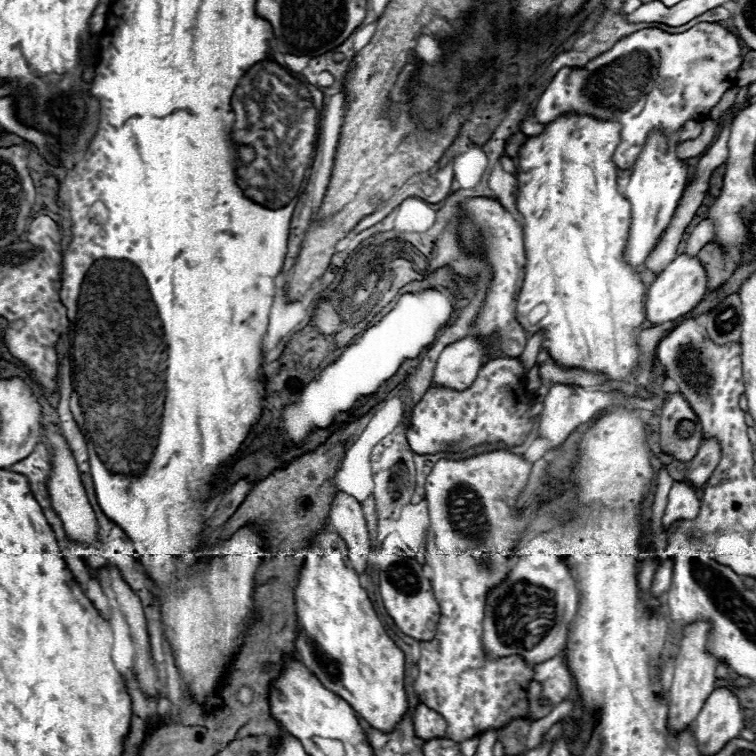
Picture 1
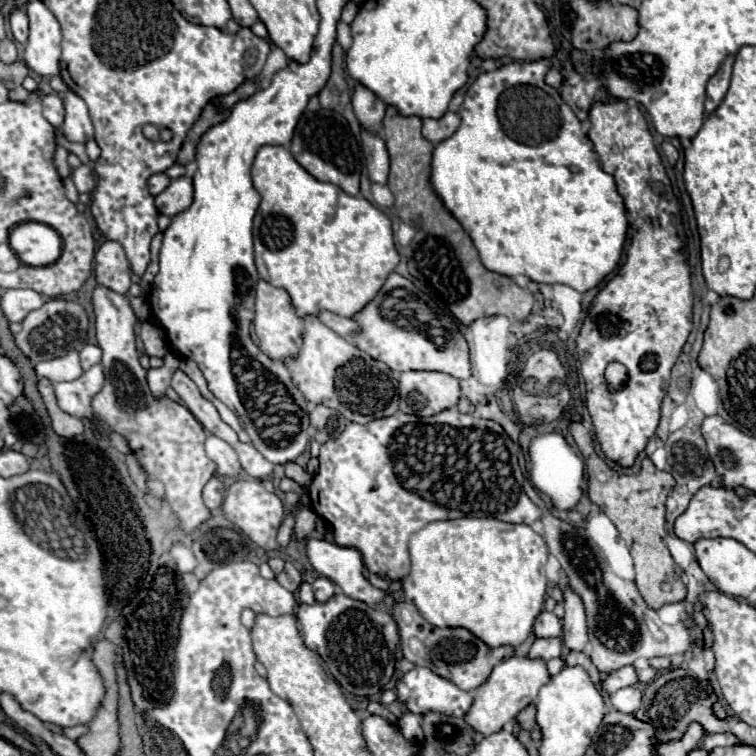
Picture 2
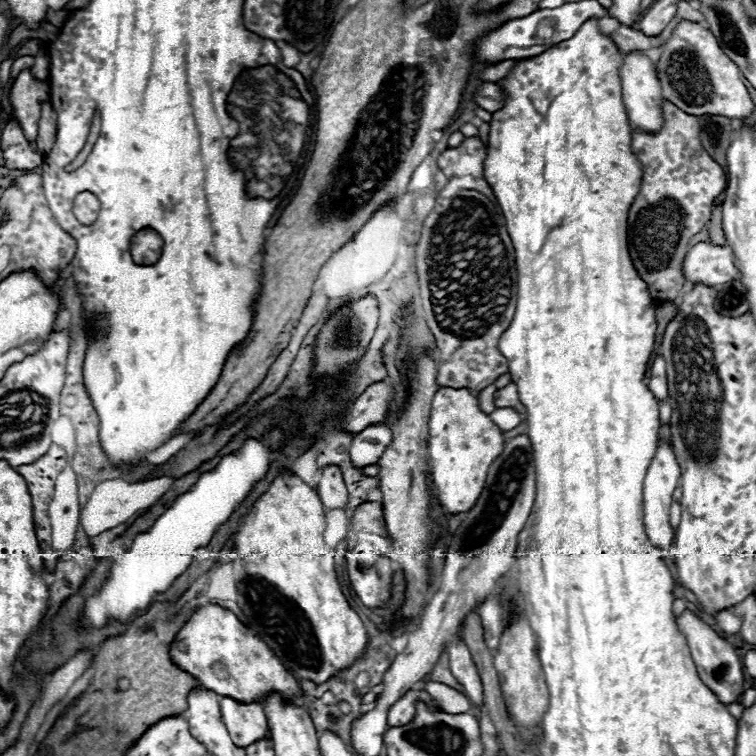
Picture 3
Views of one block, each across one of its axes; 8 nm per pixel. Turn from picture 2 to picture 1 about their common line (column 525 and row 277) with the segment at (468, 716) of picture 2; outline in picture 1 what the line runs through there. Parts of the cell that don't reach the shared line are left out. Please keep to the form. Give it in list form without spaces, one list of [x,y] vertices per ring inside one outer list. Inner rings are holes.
[[[678,254],[652,282],[652,286],[646,292],[646,320],[652,324],[658,322],[668,322],[668,320],[678,320],[686,316],[706,294],[708,290],[708,276],[698,260],[698,256],[688,256],[688,254]]]

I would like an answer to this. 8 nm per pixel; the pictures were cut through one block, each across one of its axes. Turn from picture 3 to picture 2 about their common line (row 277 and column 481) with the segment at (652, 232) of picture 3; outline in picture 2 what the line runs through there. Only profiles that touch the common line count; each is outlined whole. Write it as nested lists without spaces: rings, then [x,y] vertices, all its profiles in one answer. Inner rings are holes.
[[[404,600],[392,606],[392,616],[400,630],[400,646],[406,660],[416,666],[430,668],[434,674],[454,682],[460,690],[476,690],[492,672],[492,668],[502,662],[508,654],[506,646],[490,648],[478,636],[466,628],[438,628],[430,624],[414,606],[414,602]]]

